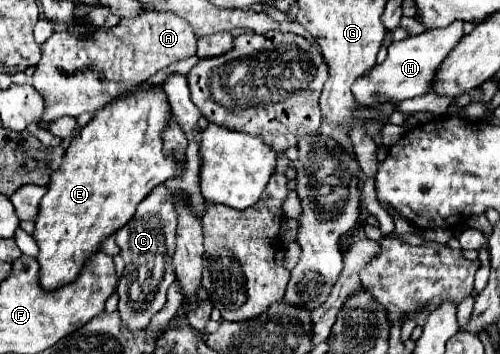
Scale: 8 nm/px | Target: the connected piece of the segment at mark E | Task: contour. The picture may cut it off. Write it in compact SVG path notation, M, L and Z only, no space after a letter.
M162 87L136 93L122 93L116 101L100 109L94 119L80 131L80 135L74 137L74 141L66 149L60 167L50 177L48 191L40 201L38 215L34 221L32 237L40 249L36 257L40 265L38 283L44 291L54 291L74 281L84 269L86 261L92 257L92 253L100 251L102 241L106 241L134 217L140 201L156 185L176 175L176 163L162 151L162 131L170 117L172 111Z

